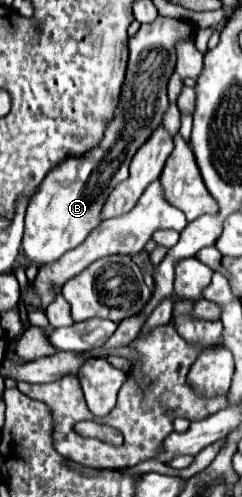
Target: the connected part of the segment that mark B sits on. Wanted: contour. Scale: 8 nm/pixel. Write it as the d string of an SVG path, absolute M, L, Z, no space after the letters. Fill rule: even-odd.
M159 16L151 24L143 24L139 32L129 38L129 60L125 72L125 84L113 118L107 122L101 144L89 154L79 158L65 158L57 164L45 180L33 192L27 214L23 250L31 262L49 264L57 262L67 250L79 246L93 228L101 224L101 206L109 192L129 176L129 162L155 128L161 126L163 114L169 106L167 84L177 62L177 40L193 40L195 26L189 20Z

